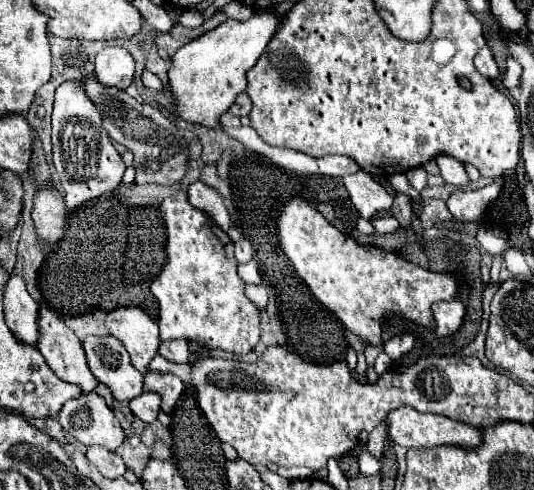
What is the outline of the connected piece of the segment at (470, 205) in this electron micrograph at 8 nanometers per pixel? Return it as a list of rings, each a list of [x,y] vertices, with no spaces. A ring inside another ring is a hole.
[[[489,184],[481,190],[469,190],[469,192],[457,190],[449,196],[447,206],[457,220],[463,220],[463,222],[477,220],[497,196],[499,196],[497,184]]]

